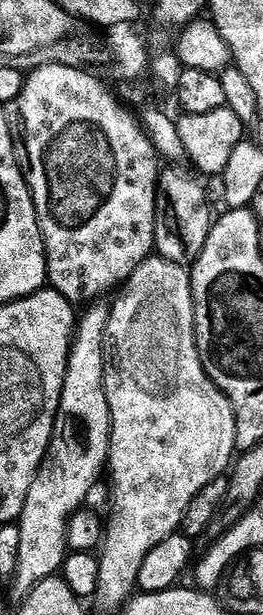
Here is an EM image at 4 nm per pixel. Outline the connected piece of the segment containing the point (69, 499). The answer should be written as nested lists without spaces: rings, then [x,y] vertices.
[[[88,309],[85,315],[79,320],[75,336],[72,340],[72,352],[68,358],[68,368],[66,369],[66,381],[62,385],[62,397],[60,398],[60,404],[58,405],[58,413],[56,414],[56,420],[54,421],[54,433],[50,437],[50,445],[48,446],[48,452],[46,457],[42,461],[40,471],[34,477],[34,485],[30,485],[30,493],[26,497],[26,505],[24,511],[20,514],[18,520],[18,526],[20,528],[20,569],[18,572],[19,578],[25,579],[28,585],[39,583],[41,579],[49,579],[52,575],[57,574],[63,568],[66,556],[69,554],[68,549],[68,536],[64,534],[68,530],[68,521],[72,518],[72,515],[81,510],[85,506],[84,503],[88,499],[88,494],[92,491],[92,486],[96,483],[96,478],[99,475],[105,474],[108,466],[108,446],[110,445],[110,433],[112,432],[112,418],[110,417],[110,405],[106,401],[106,389],[104,388],[104,348],[106,346],[106,336],[108,333],[108,311],[102,309],[102,311],[92,311],[96,309]]]

